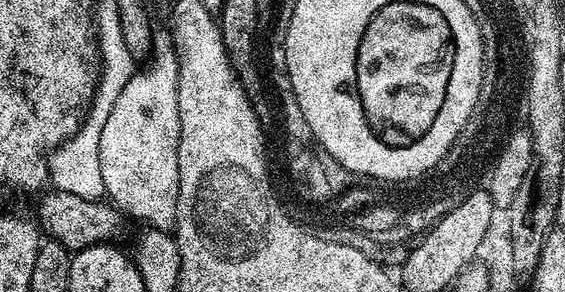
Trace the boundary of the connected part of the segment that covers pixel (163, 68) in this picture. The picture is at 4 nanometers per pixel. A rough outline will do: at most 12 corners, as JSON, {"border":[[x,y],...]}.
{"border":[[153,38],[107,114],[104,195],[171,232],[180,209],[180,53]]}

